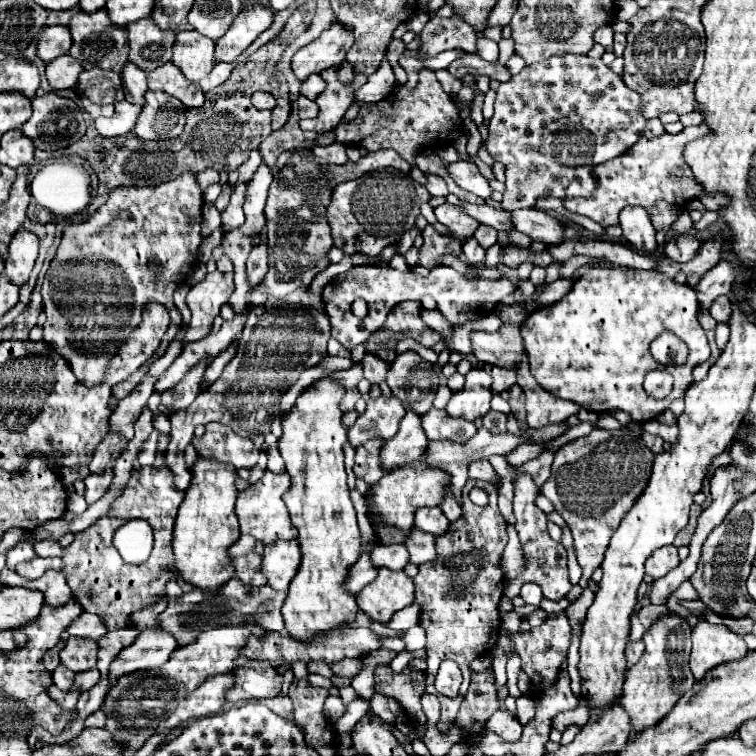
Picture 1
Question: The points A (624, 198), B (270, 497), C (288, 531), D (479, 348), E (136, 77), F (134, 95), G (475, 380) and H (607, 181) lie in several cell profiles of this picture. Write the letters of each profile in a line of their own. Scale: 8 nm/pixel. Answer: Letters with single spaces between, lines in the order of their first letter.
A H
B C
D
E F
G

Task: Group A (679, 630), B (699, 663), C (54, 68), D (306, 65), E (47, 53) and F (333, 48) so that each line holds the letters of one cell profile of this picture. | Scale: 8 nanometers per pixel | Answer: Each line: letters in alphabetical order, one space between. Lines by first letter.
A
B
C
D F
E

